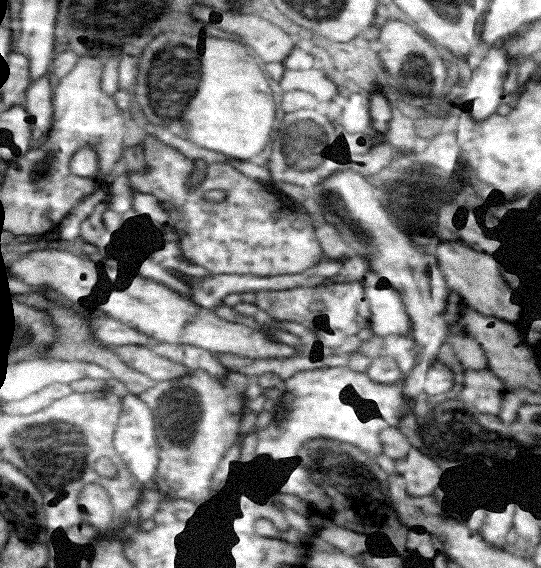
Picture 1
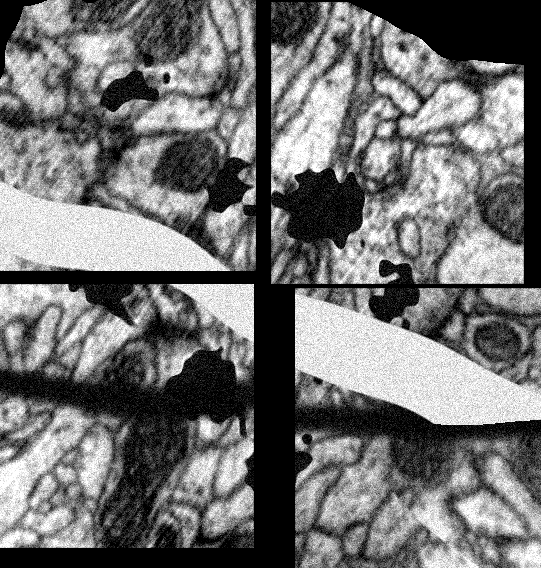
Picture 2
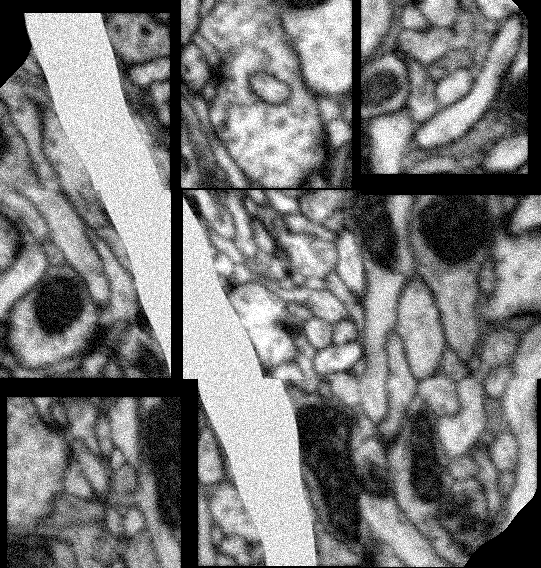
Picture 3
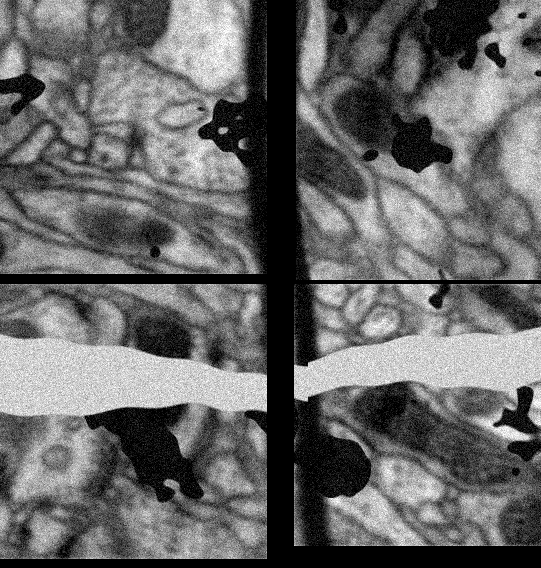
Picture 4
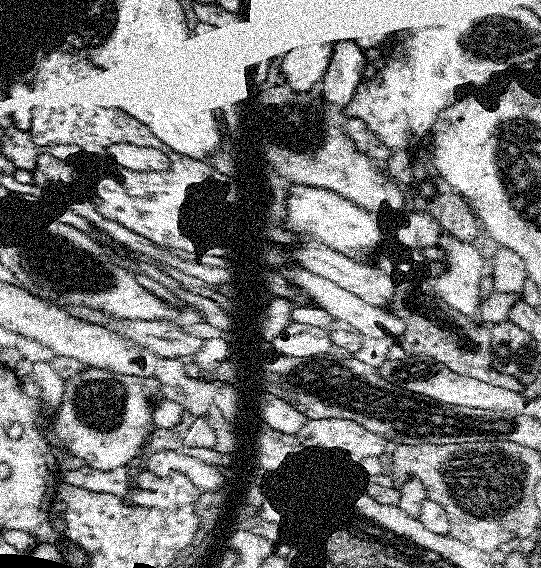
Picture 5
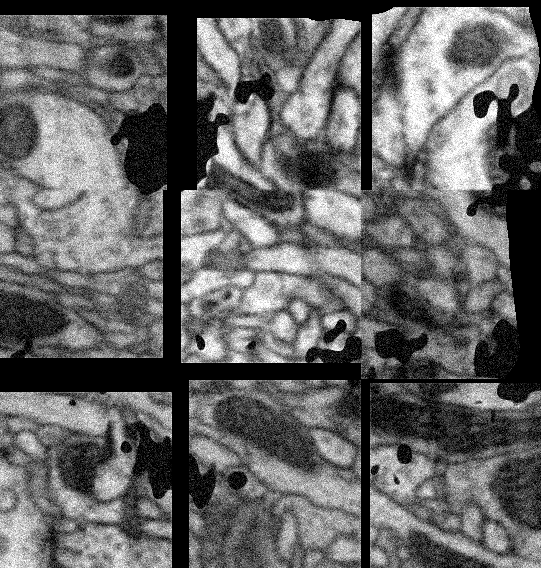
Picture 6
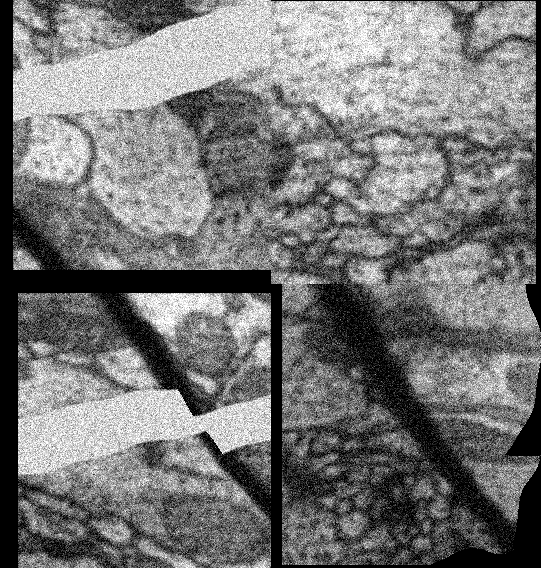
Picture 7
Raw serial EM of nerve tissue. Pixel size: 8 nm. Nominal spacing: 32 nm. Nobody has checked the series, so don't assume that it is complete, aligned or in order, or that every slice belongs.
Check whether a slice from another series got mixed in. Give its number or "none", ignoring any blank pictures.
7

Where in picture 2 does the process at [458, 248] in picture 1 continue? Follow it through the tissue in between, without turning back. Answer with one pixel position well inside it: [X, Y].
[361, 488]

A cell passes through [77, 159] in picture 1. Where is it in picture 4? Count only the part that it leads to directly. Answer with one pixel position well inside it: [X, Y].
[51, 82]

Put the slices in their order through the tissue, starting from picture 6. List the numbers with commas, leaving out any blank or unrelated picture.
6, 5, 4, 3, 2, 1

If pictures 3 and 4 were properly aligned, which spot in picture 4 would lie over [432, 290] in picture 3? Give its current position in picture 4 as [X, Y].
[400, 185]

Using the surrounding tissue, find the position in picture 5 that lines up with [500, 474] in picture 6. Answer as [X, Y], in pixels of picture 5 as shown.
[453, 462]

